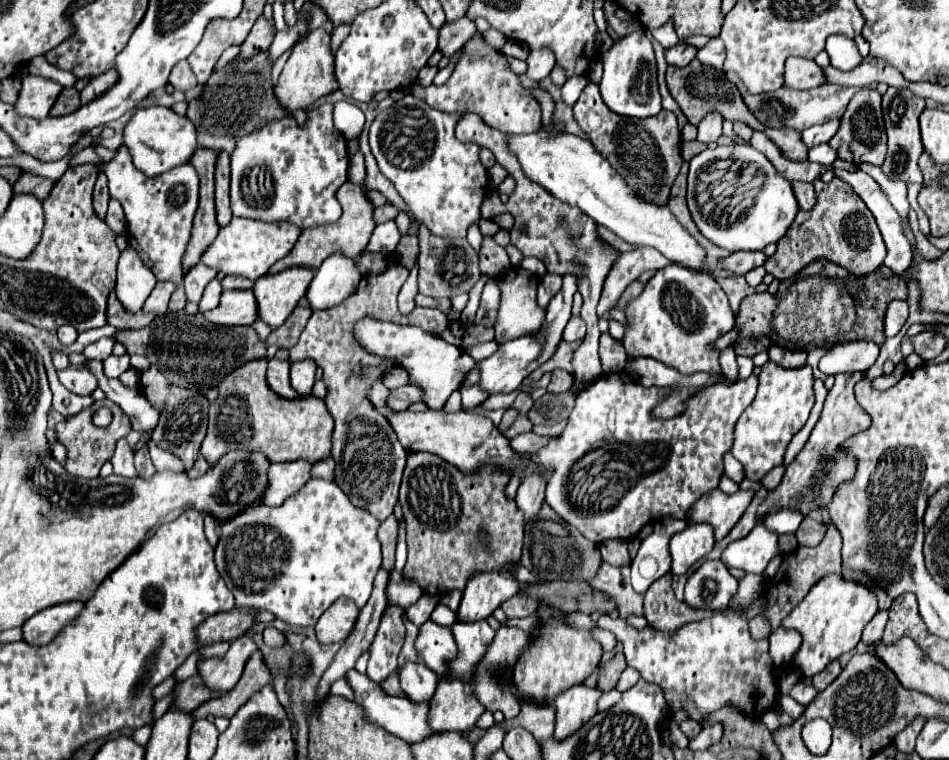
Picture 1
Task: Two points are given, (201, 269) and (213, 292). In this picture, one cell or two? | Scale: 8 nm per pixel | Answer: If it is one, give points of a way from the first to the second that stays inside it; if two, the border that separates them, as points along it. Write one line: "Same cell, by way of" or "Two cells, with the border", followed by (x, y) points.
Two cells, with the border (199, 304), (201, 302), (204, 290), (207, 288), (207, 285), (213, 279), (216, 279)

